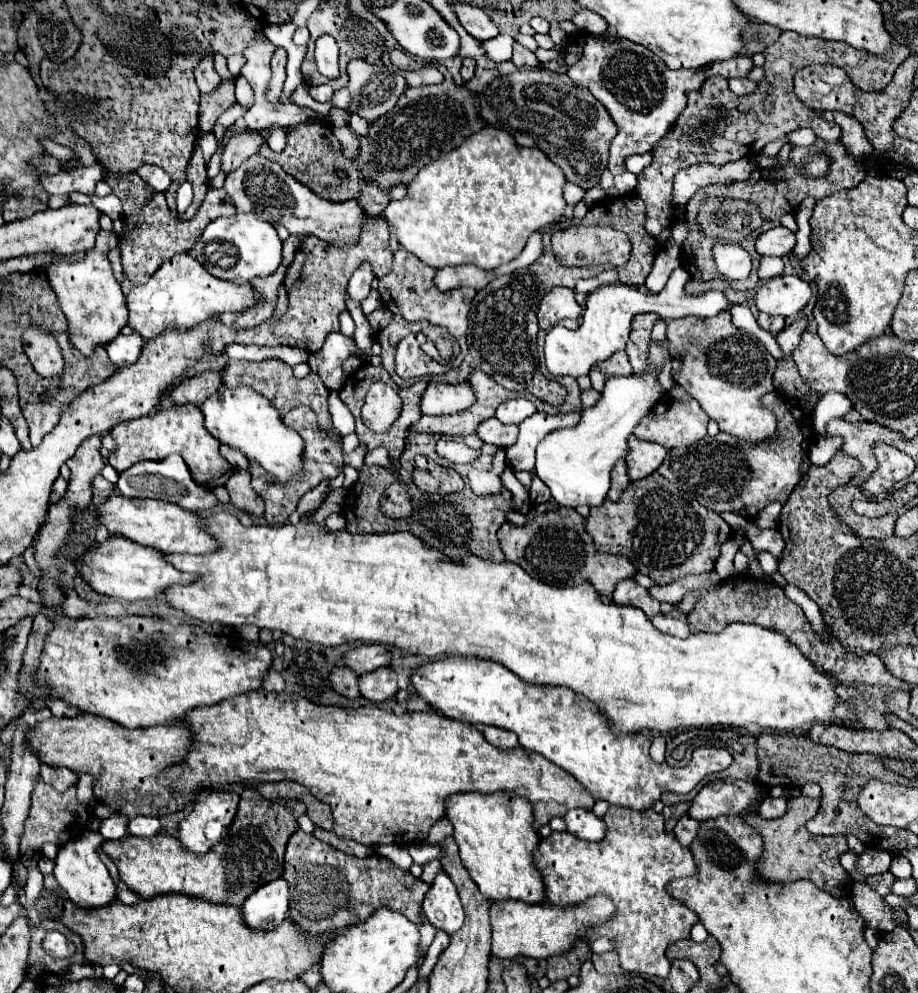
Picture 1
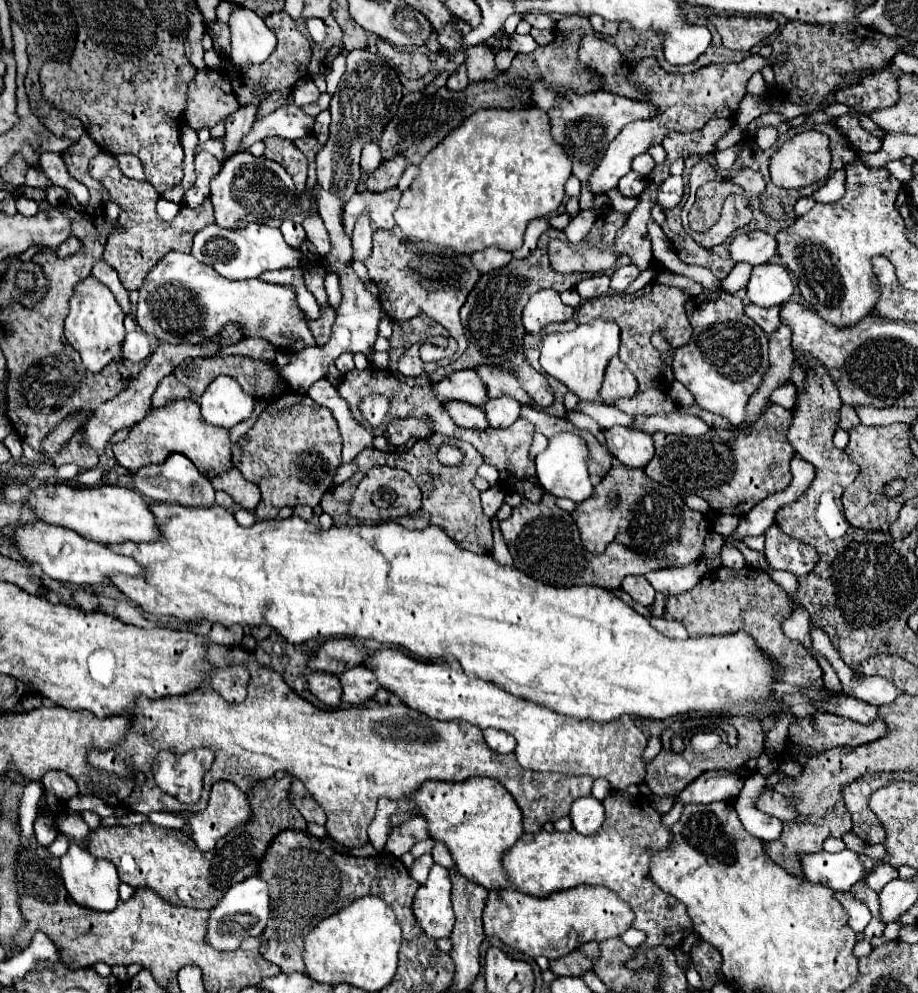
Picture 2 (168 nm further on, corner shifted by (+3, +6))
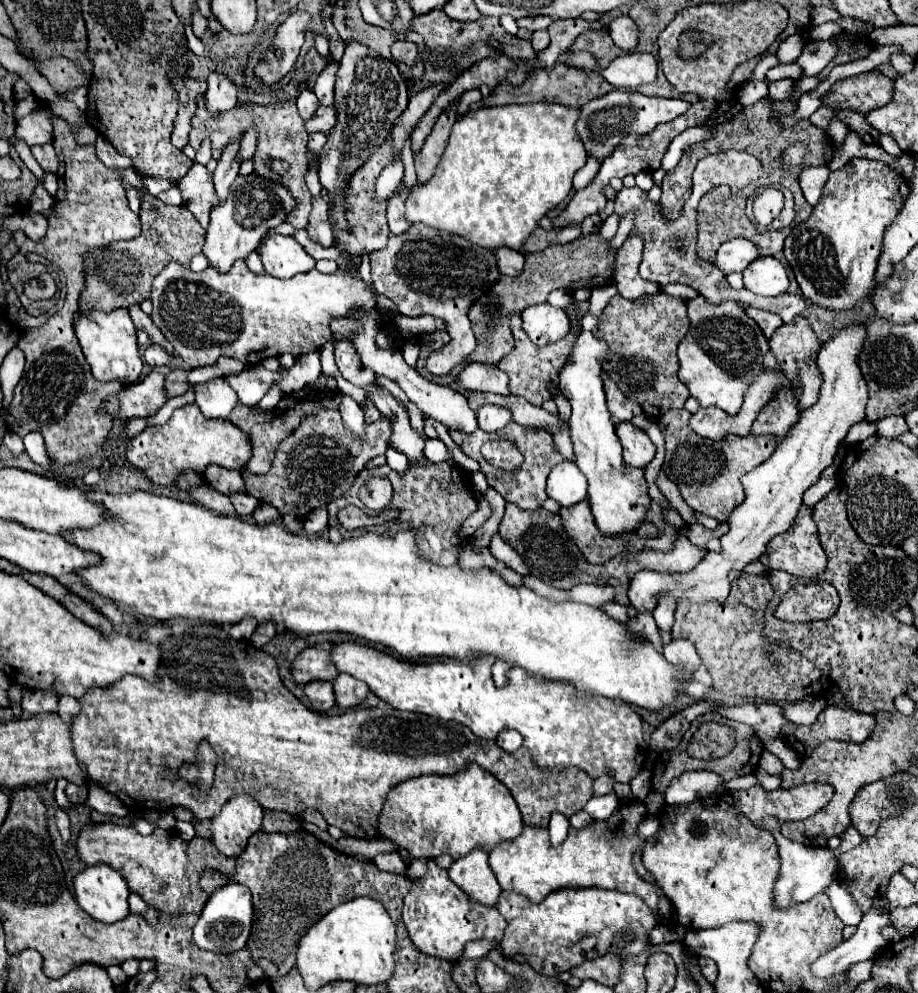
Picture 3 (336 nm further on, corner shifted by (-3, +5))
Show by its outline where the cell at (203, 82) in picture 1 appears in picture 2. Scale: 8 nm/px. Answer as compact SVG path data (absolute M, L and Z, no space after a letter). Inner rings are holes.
M191 11L191 31L189 31L189 37L187 37L187 47L185 47L185 53L189 57L189 61L193 63L193 67L197 71L203 71L207 69L205 61L203 61L203 45L201 45L201 39L203 39L203 33L205 33L205 25L201 21L201 13L199 11Z

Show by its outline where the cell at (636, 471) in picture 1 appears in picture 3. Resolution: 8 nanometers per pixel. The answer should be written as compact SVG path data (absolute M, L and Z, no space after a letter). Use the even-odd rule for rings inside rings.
M619 422L615 426L615 432L623 444L625 464L645 468L653 460L655 444L651 442L651 438L645 432L635 428L631 422Z

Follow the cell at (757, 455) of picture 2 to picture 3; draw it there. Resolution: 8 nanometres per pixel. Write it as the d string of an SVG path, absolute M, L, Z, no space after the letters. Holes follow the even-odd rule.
M669 410L659 418L659 428L665 436L665 464L663 470L669 480L673 480L683 496L683 500L697 512L703 512L719 522L725 522L729 514L745 498L741 488L741 476L763 464L775 450L775 440L771 436L733 436L727 434L723 440L705 440L697 436L689 426L689 412Z

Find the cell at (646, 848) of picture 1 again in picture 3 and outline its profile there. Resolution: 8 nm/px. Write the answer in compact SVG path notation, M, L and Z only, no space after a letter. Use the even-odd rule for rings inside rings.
M623 804L607 822L591 822L583 830L569 828L563 844L557 848L549 842L549 830L539 826L523 826L523 832L515 840L499 842L489 854L489 868L493 870L499 886L509 892L517 892L531 902L543 902L553 890L599 886L607 890L621 890L637 894L657 914L657 902L663 896L659 886L641 880L633 868L633 852L643 848L643 840L635 834L637 824L647 816L643 804ZM627 828L623 836L617 830Z

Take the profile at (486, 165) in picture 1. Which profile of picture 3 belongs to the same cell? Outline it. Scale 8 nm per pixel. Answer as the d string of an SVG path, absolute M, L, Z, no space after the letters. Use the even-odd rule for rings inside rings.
M555 102L507 104L465 112L451 128L451 138L435 176L427 184L415 186L409 194L407 218L459 234L483 248L507 246L521 250L521 244L537 228L537 222L569 196L573 174L587 162L585 146L575 132L577 120L577 108Z

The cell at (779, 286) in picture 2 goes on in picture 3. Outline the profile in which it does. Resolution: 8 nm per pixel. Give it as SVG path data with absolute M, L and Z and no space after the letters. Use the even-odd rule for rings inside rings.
M773 256L755 258L743 270L743 282L747 290L759 296L779 296L789 288L787 272L783 264Z

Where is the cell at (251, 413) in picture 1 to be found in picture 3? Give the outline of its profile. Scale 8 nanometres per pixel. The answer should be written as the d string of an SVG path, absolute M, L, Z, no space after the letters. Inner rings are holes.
M223 378L195 384L195 404L207 418L229 418L237 404L237 394L225 384Z

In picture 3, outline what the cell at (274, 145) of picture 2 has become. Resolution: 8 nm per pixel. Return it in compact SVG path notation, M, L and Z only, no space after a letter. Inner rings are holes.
M199 98L199 106L195 116L191 118L191 132L189 132L189 144L199 150L199 146L203 144L203 140L211 140L211 152L213 158L219 160L221 152L225 150L225 144L231 144L231 140L241 138L247 130L257 128L259 130L259 140L257 140L257 150L253 156L254 169L253 173L265 179L271 179L275 184L283 184L293 200L295 200L295 210L285 218L285 222L289 222L295 230L307 228L307 218L311 212L311 194L305 186L305 172L309 166L307 160L307 132L305 132L305 122L297 116L297 108L293 102L283 102L281 106L245 106L245 108L235 108L231 112L223 112L223 114L209 114L205 108L205 100ZM269 158L281 158L285 162L289 162L289 172L285 176L278 176L269 172L269 168L265 168L265 160Z

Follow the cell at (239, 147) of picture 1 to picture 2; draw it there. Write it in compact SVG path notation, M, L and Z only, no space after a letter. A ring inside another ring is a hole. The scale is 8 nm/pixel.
M289 105L269 113L263 119L257 119L249 131L249 135L241 141L241 151L247 151L253 143L263 141L267 137L281 137L281 139L299 139L313 131L315 117L305 115L299 107Z

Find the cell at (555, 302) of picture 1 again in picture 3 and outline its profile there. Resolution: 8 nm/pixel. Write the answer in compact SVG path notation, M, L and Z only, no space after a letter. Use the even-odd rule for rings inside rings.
M547 302L535 304L533 308L525 308L521 312L521 318L523 318L525 334L537 346L557 342L565 338L571 330L567 314L561 308L549 306Z

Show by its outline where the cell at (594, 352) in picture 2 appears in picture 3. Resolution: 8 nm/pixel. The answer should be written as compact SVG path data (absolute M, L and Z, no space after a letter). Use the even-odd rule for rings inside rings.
M583 332L571 350L571 364L563 366L559 372L559 388L573 408L569 434L573 440L575 464L581 468L589 484L587 500L593 512L593 520L603 536L617 538L641 526L651 506L651 498L647 492L649 486L645 480L645 470L627 466L621 458L621 442L615 434L615 424L607 410L601 382L601 360L605 356L607 344L595 338L591 332Z

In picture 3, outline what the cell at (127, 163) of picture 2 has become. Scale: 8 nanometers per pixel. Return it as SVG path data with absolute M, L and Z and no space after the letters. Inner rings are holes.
M103 136L97 138L95 146L97 146L97 156L99 156L99 160L101 160L105 166L109 166L109 168L121 168L121 170L127 170L127 168L133 166L131 160L129 160L127 156L117 154L115 148L113 148Z

